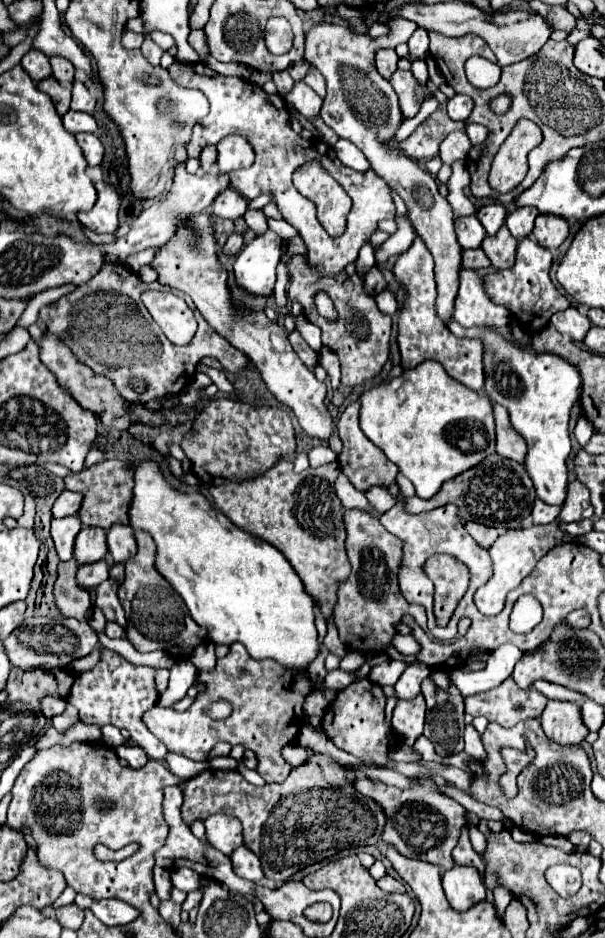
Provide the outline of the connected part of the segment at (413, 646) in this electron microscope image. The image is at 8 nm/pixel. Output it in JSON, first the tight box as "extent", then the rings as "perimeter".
{"extent":[393,634,421,656],"perimeter":[[[403,634],[395,636],[393,646],[395,646],[395,650],[401,652],[403,656],[415,656],[415,654],[419,654],[419,650],[421,650],[419,642],[417,642],[413,636],[403,636]]]}

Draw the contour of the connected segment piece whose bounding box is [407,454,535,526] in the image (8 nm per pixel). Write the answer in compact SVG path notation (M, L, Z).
M491 454L477 466L469 468L467 472L447 480L433 498L429 500L423 500L419 496L409 498L407 512L411 514L429 512L433 508L439 508L451 502L459 508L459 516L465 522L473 520L489 526L493 524L493 520L525 520L531 514L531 504L535 502L535 488L523 464L503 458L499 454Z

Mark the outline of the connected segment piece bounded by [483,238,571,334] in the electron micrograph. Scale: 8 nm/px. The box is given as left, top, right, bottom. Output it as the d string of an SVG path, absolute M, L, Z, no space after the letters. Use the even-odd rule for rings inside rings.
M523 238L519 242L517 262L513 268L495 270L495 272L483 276L483 288L485 288L487 296L495 304L505 306L509 310L509 314L515 318L515 322L519 322L519 328L527 334L541 332L549 324L551 314L555 314L559 310L567 310L571 306L569 298L563 296L549 278L551 262L553 262L551 250L539 248L539 244L535 244L535 240L531 240L531 238Z

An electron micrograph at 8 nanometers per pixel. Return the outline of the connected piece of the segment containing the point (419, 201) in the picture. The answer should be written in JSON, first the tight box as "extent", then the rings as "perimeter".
{"extent":[305,18,461,324],"perimeter":[[[393,18],[387,22],[387,28],[389,32],[385,36],[379,36],[379,38],[371,38],[369,34],[361,34],[361,32],[355,32],[353,28],[349,26],[339,26],[339,24],[329,24],[329,22],[321,22],[321,24],[315,24],[307,34],[305,34],[305,58],[311,66],[315,66],[325,82],[327,82],[327,96],[323,98],[323,108],[321,108],[321,118],[323,122],[335,130],[335,134],[339,138],[345,138],[349,142],[353,142],[363,154],[365,158],[369,160],[369,166],[371,170],[381,176],[391,190],[395,190],[407,204],[407,210],[409,210],[409,220],[413,222],[417,234],[425,240],[427,248],[431,250],[433,258],[435,258],[435,282],[437,282],[437,316],[447,324],[451,314],[453,314],[453,300],[455,300],[455,294],[457,294],[457,288],[459,288],[459,270],[461,270],[461,246],[457,242],[457,236],[455,236],[455,230],[453,230],[453,210],[449,206],[449,202],[439,194],[437,190],[437,182],[435,178],[427,172],[427,170],[421,170],[401,148],[389,148],[387,142],[395,140],[395,134],[399,130],[399,126],[403,124],[403,114],[401,114],[401,108],[399,108],[399,98],[391,86],[391,82],[387,78],[383,78],[377,68],[375,68],[375,52],[381,50],[381,48],[393,48],[401,42],[407,42],[409,36],[415,32],[417,24],[413,24],[411,20],[403,20],[403,18]]]}

